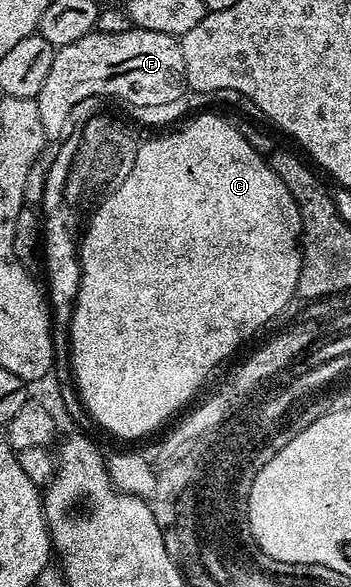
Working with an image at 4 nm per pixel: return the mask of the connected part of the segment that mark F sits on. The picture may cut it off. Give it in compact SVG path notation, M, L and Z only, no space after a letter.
M136 28L118 34L94 32L73 44L56 47L51 72L47 72L47 81L35 99L45 137L49 140L59 137L73 109L88 98L118 98L118 103L137 102L137 106L173 102L181 94L183 78L183 52L180 41L172 34Z

